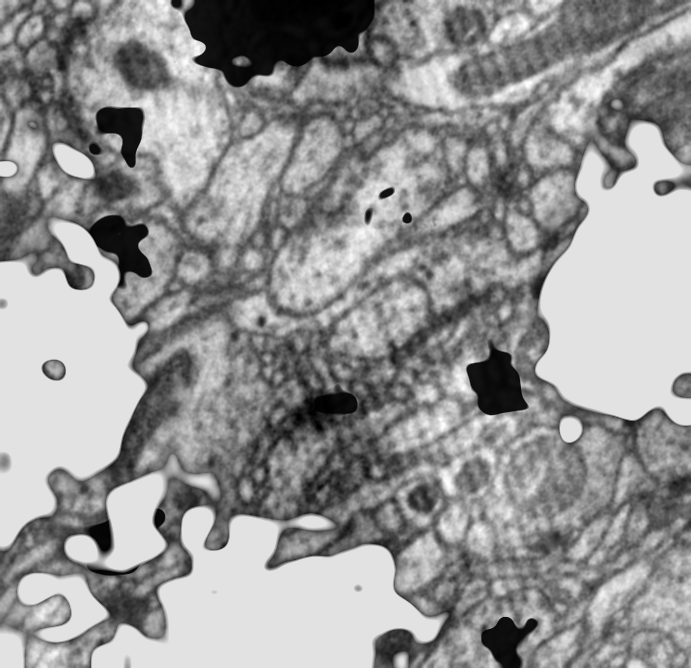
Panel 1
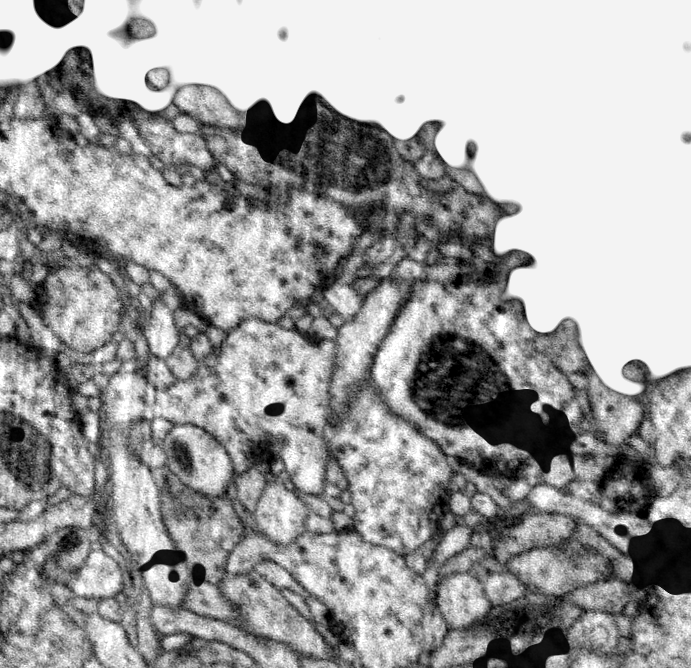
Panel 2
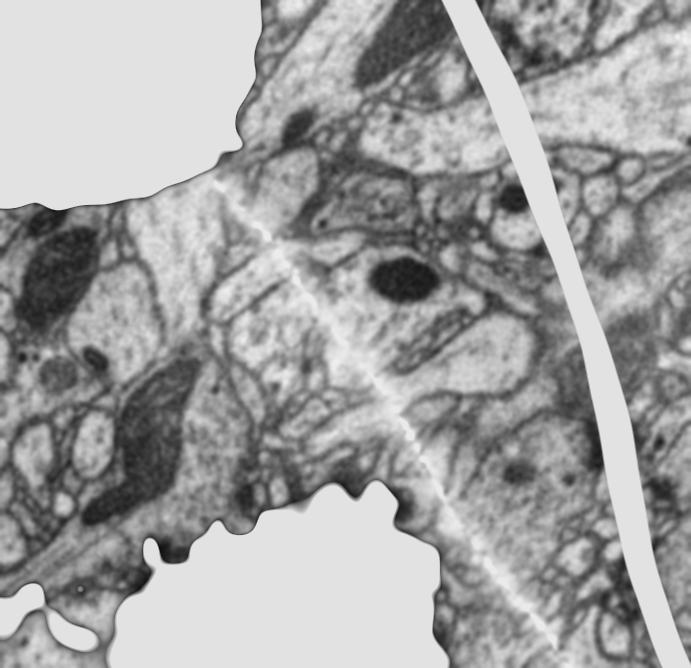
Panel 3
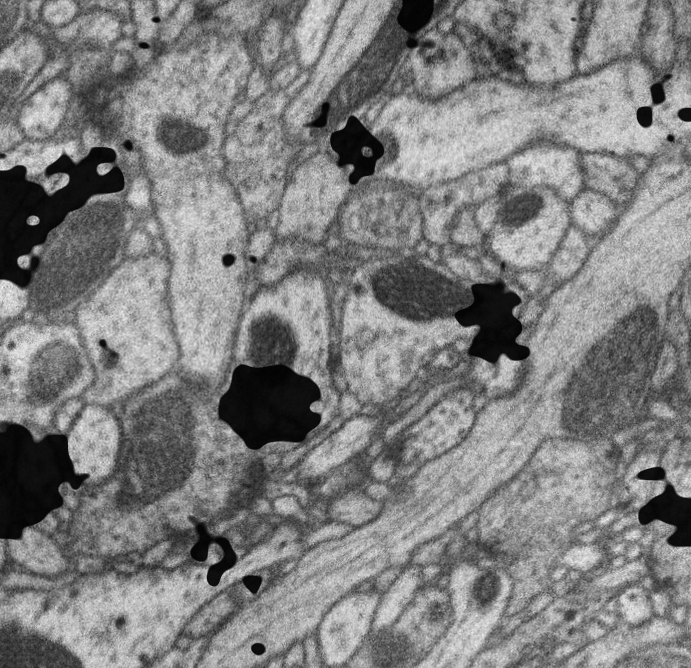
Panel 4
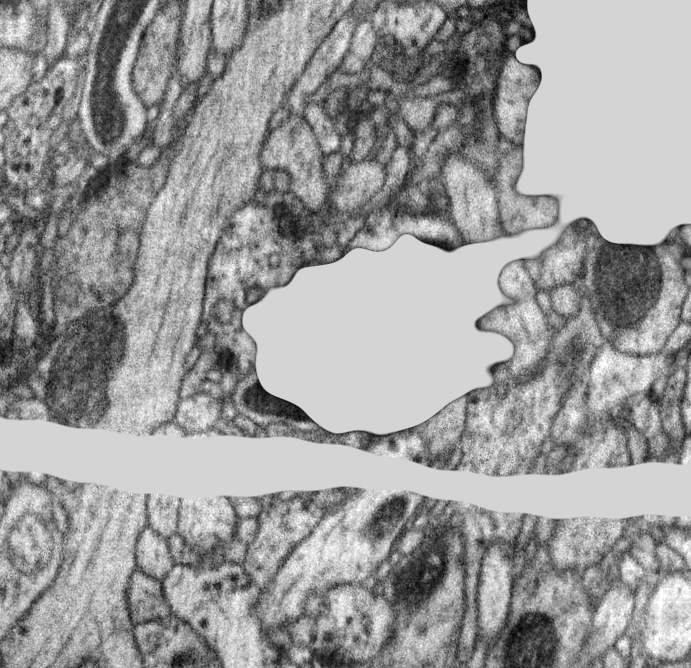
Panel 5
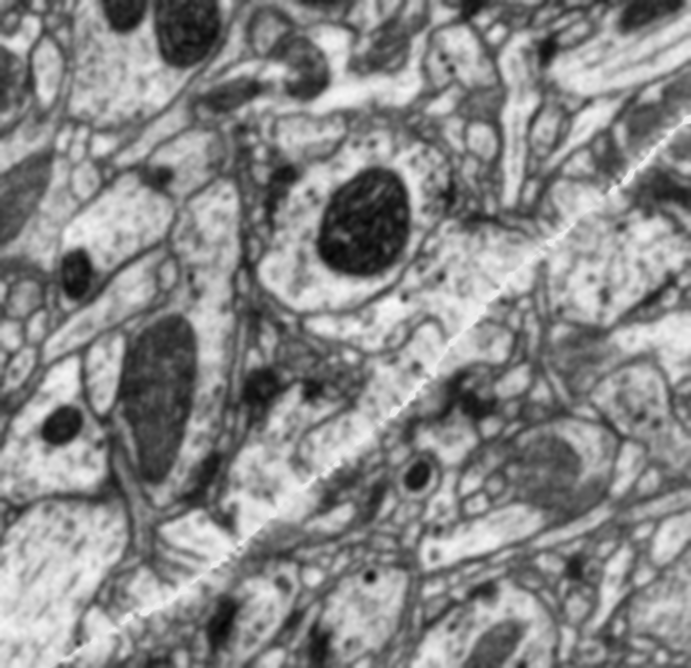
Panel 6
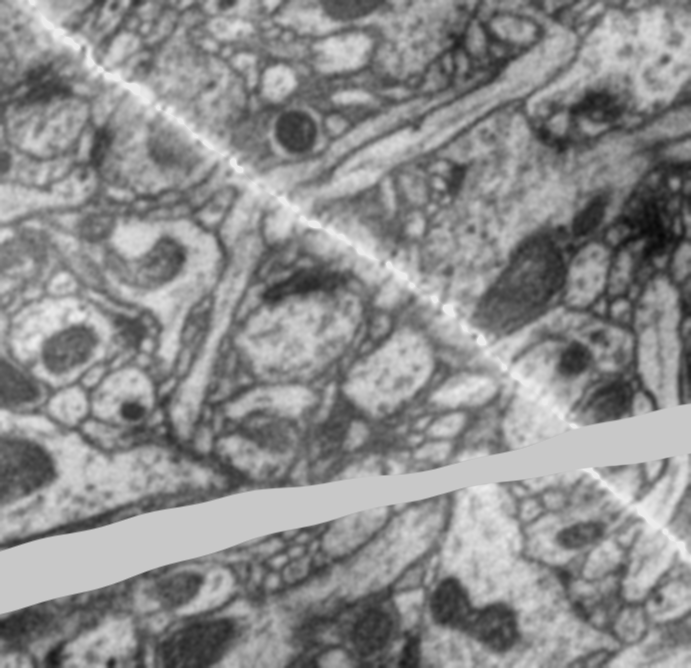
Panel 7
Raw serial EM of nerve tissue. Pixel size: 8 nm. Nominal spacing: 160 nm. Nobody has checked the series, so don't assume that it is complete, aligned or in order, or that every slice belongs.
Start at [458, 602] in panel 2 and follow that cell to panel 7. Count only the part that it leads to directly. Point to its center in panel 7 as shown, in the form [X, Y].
[126, 396]

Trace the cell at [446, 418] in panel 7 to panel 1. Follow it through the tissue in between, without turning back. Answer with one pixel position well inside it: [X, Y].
[194, 267]

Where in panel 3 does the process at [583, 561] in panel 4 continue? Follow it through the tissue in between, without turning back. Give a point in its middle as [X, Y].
[576, 558]

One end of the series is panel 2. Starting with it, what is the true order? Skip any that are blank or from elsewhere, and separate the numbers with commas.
2, 6, 1, 7, 3, 4, 5

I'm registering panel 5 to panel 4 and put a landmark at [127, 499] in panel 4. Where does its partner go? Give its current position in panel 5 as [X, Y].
[488, 76]

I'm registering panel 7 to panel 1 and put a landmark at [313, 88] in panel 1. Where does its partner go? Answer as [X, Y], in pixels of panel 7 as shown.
[337, 603]

